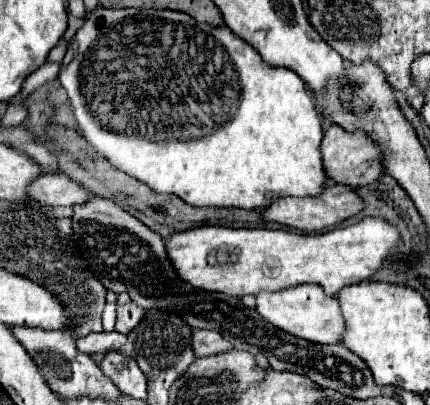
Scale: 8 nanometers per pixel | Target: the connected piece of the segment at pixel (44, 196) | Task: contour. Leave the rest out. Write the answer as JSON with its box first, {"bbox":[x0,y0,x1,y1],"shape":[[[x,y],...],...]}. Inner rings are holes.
{"bbox":[29,174,93,206],"shape":[[[43,174],[29,186],[29,196],[49,206],[77,206],[91,200],[93,192],[65,174]]]}

